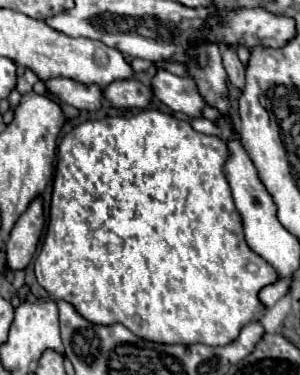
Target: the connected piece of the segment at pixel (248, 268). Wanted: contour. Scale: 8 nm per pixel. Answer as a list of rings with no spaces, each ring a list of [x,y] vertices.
[[[146,109],[132,117],[106,117],[102,121],[86,121],[78,127],[74,127],[60,143],[58,147],[58,165],[56,165],[56,177],[54,177],[54,191],[52,191],[52,203],[50,203],[50,223],[48,231],[42,243],[42,249],[34,261],[34,273],[36,279],[46,293],[56,301],[70,303],[84,319],[96,325],[114,325],[122,323],[126,325],[134,335],[164,343],[164,345],[228,345],[238,335],[240,329],[250,321],[260,321],[264,317],[266,307],[260,303],[258,293],[266,285],[272,285],[278,281],[276,269],[266,263],[258,253],[254,253],[246,239],[242,229],[242,217],[234,207],[230,185],[224,177],[224,163],[228,159],[228,145],[220,137],[208,137],[204,133],[198,133],[192,129],[192,125],[184,119],[176,119],[174,115]]]

